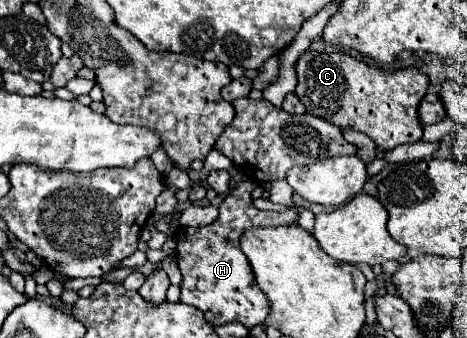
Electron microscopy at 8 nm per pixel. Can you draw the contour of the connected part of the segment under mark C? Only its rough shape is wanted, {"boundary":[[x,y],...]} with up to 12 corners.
{"boundary":[[304,52],[306,114],[380,152],[422,138],[428,76]]}

